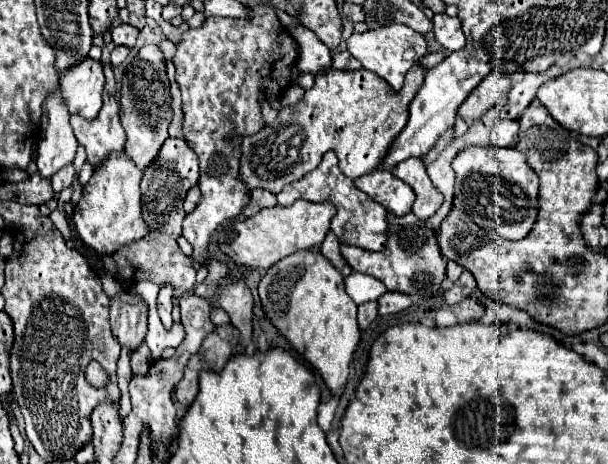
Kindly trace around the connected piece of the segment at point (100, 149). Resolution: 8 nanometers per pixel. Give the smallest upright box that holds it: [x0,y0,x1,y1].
[70,65,126,169]

